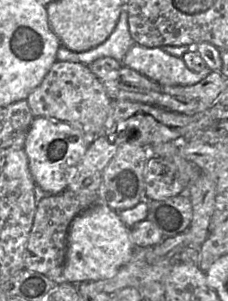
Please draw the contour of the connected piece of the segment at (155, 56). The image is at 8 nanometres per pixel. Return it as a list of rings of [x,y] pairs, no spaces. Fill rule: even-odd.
[[[137,43],[125,54],[121,66],[167,86],[194,85],[212,71],[206,66],[201,72],[194,72],[185,65],[181,57],[170,55],[159,47],[148,48]]]

